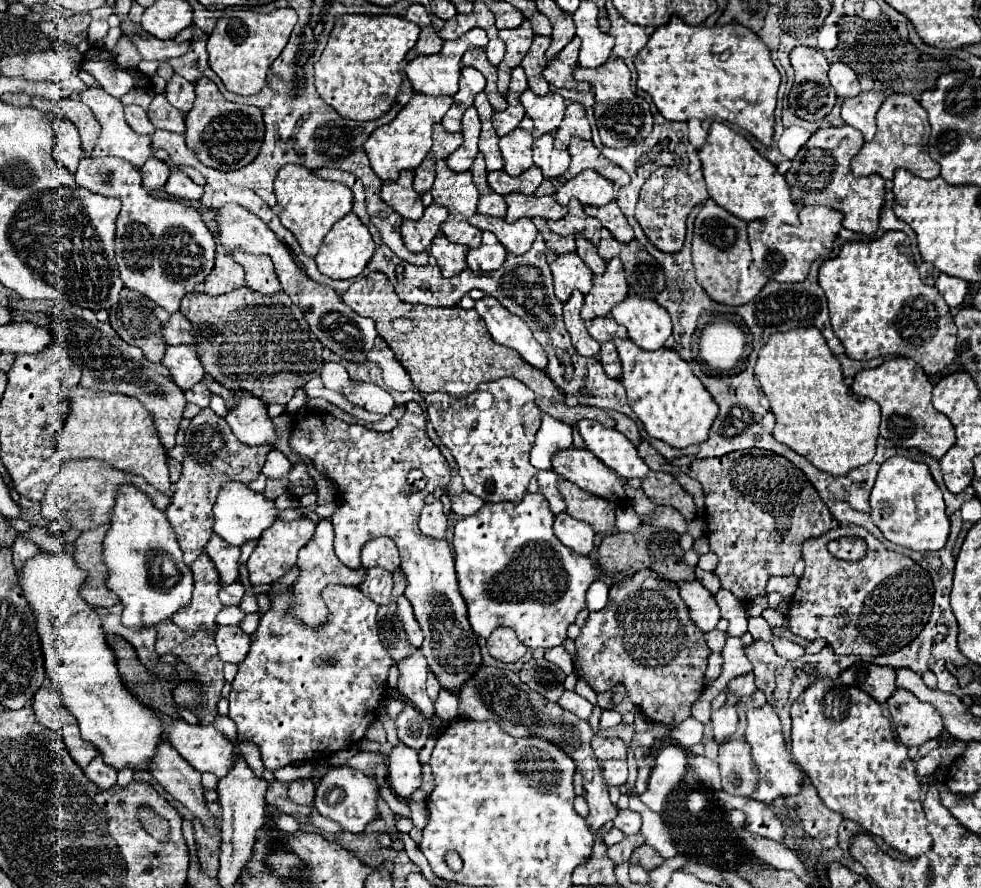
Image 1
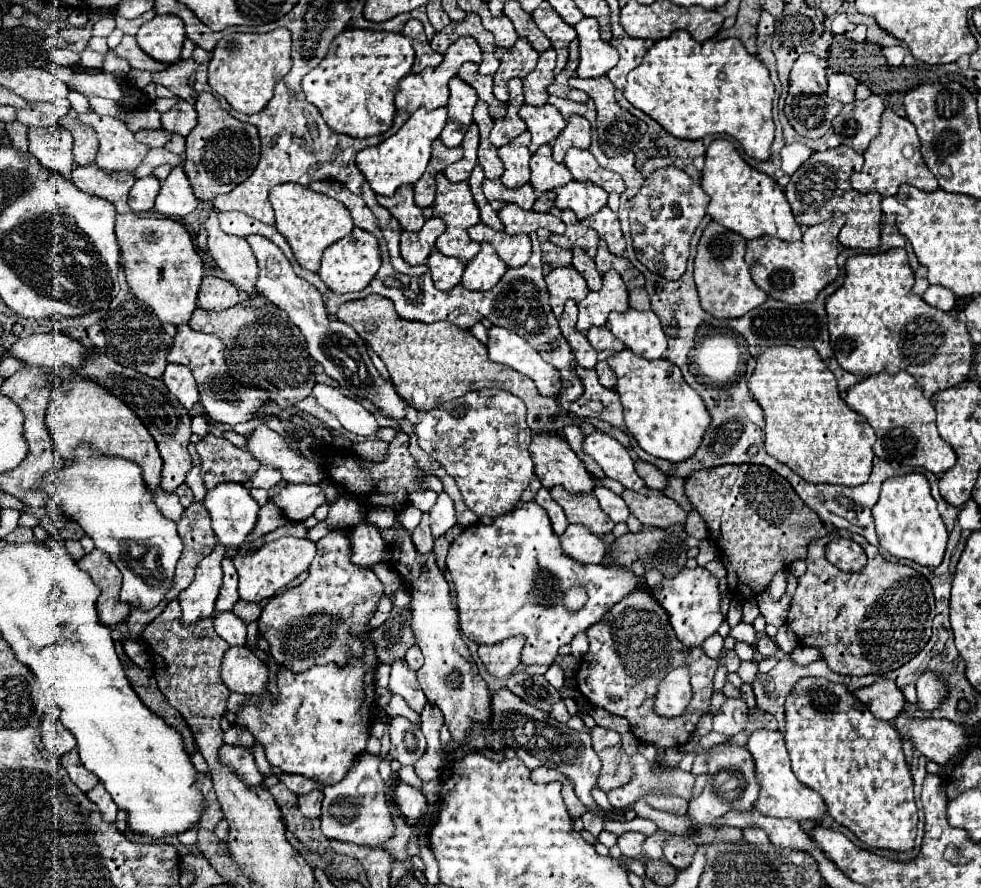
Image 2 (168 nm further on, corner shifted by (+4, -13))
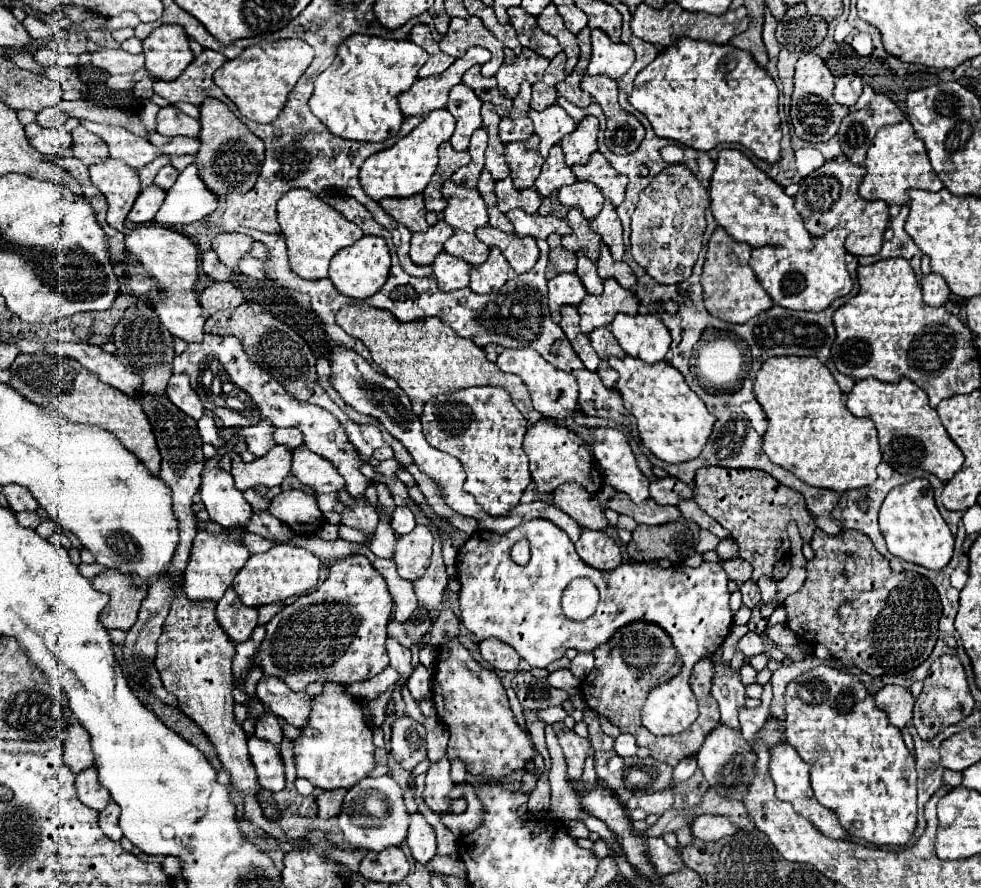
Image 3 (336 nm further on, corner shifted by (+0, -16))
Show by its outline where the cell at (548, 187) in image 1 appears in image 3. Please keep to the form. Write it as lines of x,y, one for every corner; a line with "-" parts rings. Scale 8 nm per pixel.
553,192
553,194
547,196
547,198
543,198
543,204
541,204
541,208
539,208
539,214
543,214
543,216
551,214
551,216
565,218
567,212
569,212
569,208
563,206
563,204
557,200
557,192

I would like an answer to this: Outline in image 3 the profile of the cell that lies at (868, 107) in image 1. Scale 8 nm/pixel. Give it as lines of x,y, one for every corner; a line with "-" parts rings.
875,94
867,108
851,112
843,118
837,132
843,154
853,164
861,166
877,130
887,124
899,124
903,120
907,120
907,116
885,94

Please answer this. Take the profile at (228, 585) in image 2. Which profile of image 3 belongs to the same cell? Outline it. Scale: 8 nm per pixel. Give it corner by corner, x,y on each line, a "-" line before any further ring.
229,588
223,598
217,602
217,624
227,632
233,644
247,642
257,626
257,608
247,608
235,596
233,588

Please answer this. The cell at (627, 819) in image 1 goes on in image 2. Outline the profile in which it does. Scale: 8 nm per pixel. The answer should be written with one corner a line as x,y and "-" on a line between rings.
629,831
629,833
623,833
619,839
617,839
617,845
621,849
623,855
627,857
641,857
641,843
643,843
645,835
643,833
635,833
635,831

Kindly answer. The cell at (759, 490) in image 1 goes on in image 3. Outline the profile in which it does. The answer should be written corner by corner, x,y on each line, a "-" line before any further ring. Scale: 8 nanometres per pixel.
721,466
699,468
695,476
695,502
731,532
733,540
739,544
739,558
753,566
755,582
763,574
771,576
773,566
791,554
787,538
787,524
791,520
797,522
803,542
809,542
817,528
803,496
761,470
733,470

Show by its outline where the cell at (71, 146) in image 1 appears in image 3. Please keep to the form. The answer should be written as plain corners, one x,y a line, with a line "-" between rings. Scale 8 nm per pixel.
33,122
25,126
25,136
43,156
65,156
71,148
71,134
65,128
43,128

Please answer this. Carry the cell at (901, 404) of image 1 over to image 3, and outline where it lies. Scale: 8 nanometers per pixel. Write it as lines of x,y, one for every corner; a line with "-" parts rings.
875,378
859,380
849,392
847,408
851,414
865,416
875,422
883,462
887,462
899,474
909,474
915,468
921,468
935,474
941,482
949,482
961,470
963,452
945,432
939,414
929,406
927,394
911,380
903,378
899,384
879,382

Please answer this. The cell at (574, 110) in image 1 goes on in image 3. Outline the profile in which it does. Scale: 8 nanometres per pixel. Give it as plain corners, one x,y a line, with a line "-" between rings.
595,116
583,118
577,128
563,136
561,148
565,152
565,164
587,164
589,156
597,150
597,132
599,132
599,120

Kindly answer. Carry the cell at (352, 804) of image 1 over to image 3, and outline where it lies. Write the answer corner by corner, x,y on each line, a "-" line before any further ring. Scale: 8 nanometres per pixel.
391,776
365,778
353,788
349,788
343,804
343,812
339,814
339,826
345,834
345,840
353,848
367,848
373,852
381,852
391,846
399,846
407,838
409,828
409,812
405,808
403,790

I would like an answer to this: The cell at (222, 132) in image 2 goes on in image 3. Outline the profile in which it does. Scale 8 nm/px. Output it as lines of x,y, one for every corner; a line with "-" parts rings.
207,98
201,104
201,148
197,152
197,168
201,180
215,192
223,196
227,192
249,192
255,186
255,180
263,166
263,140
259,140
221,100

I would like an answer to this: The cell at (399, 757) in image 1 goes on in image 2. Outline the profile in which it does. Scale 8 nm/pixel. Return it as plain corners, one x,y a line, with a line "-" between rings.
399,781
393,789
393,801
399,807
399,811
405,815
409,825
417,825
419,819
425,815
427,809
427,801
421,793
421,789

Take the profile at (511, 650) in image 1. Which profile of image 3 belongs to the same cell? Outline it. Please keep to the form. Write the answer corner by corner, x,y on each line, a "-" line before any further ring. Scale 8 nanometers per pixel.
487,638
479,642
479,650
483,660
489,662
495,670
507,670
507,672
517,670
519,654
509,644
503,644
501,640
495,638

